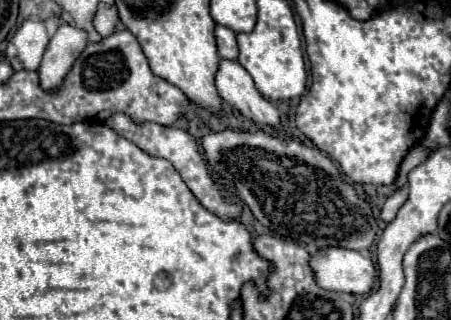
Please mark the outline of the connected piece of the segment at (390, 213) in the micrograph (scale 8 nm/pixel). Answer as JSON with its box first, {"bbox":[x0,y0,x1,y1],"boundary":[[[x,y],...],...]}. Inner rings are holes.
{"bbox":[380,183,408,223],"boundary":[[[404,183],[404,185],[394,193],[394,195],[390,195],[390,197],[386,199],[386,203],[384,203],[384,207],[382,207],[382,215],[380,215],[380,217],[382,217],[384,221],[388,221],[388,223],[390,223],[390,221],[396,217],[398,207],[400,207],[406,199],[408,199],[408,185]]]}

